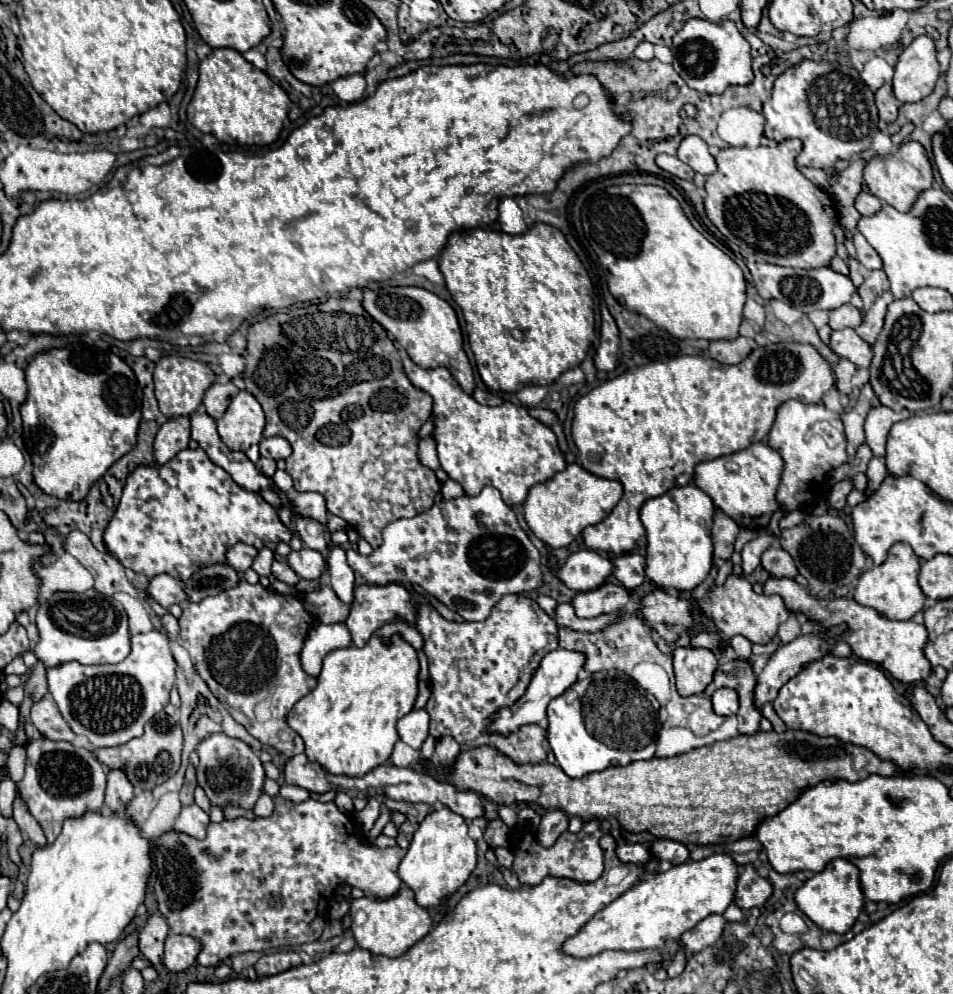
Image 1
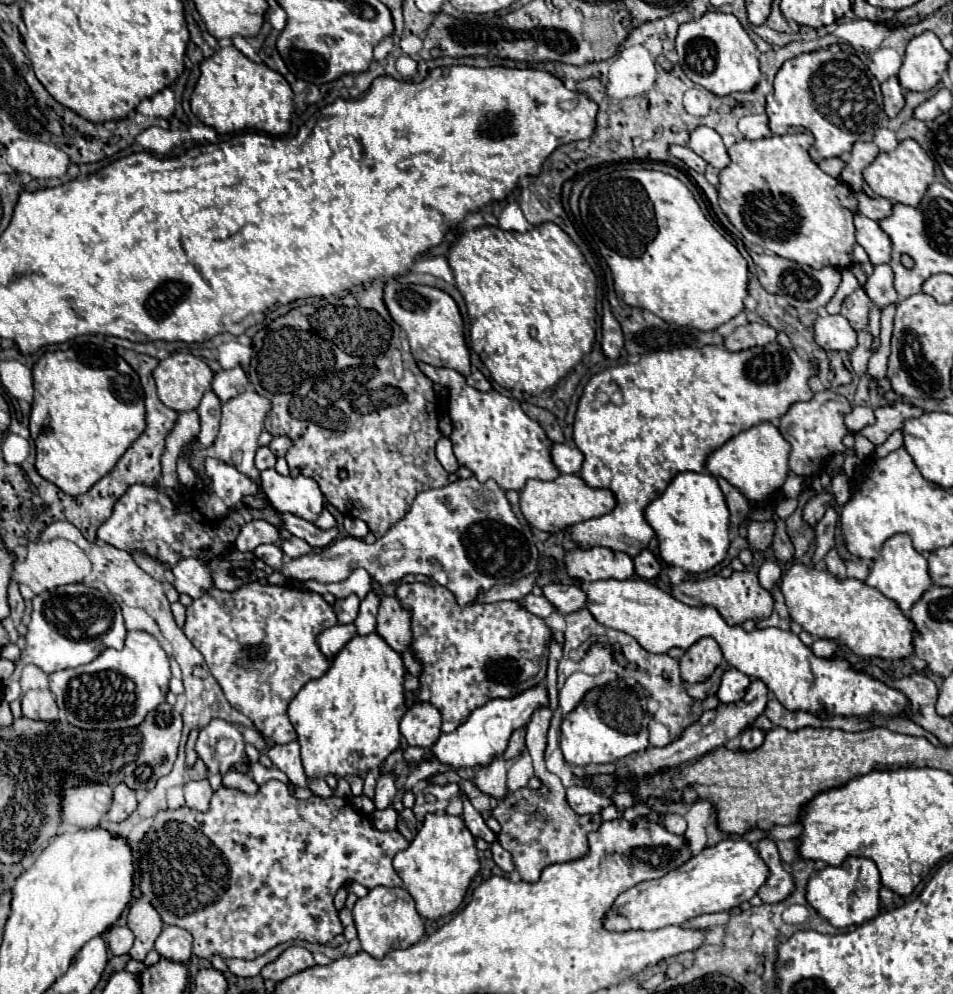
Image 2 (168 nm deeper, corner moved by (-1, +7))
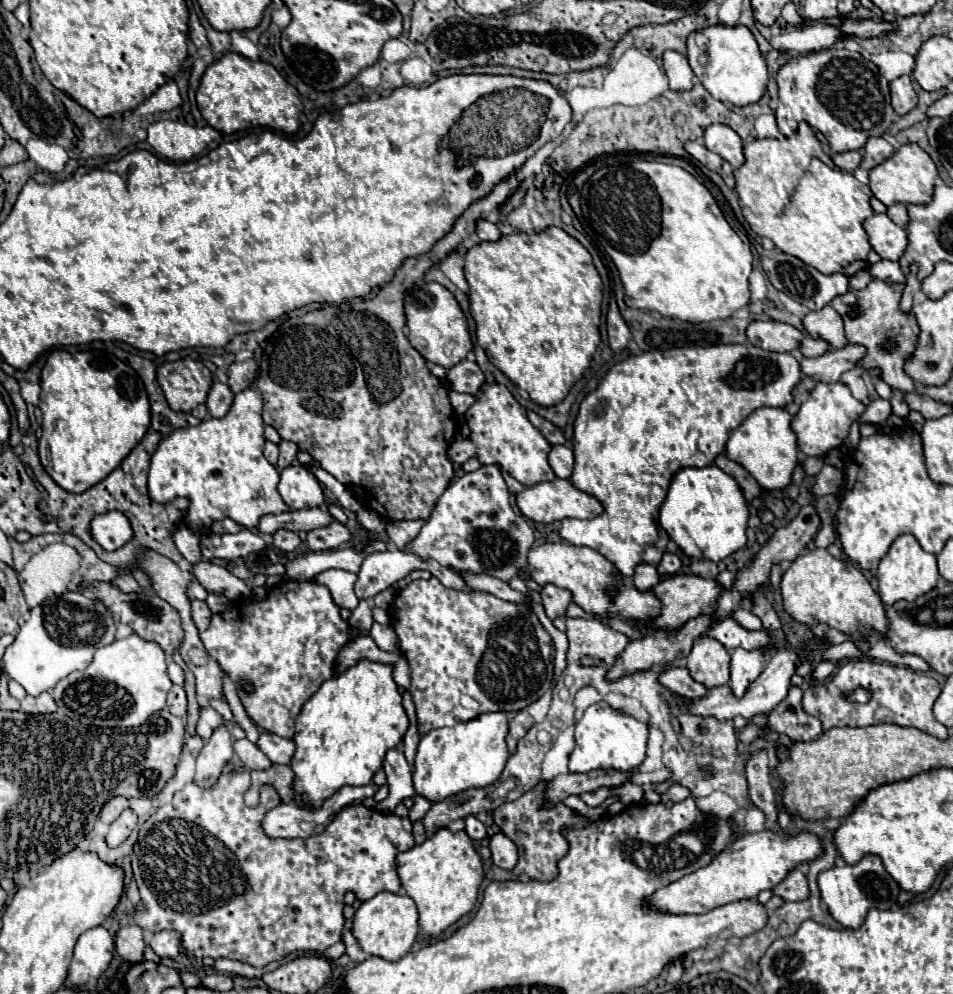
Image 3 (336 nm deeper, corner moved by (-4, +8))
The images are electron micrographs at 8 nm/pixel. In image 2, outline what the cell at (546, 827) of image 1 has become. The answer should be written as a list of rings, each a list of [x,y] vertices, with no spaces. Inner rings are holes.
[[[569,787],[567,801],[579,815],[599,813],[603,807],[611,805],[611,795],[597,787]]]

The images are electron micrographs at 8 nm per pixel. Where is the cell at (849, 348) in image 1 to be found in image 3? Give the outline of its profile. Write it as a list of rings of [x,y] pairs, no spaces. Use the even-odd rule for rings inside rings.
[[[824,306],[822,310],[808,312],[804,318],[804,328],[812,338],[820,338],[830,344],[830,348],[844,348],[848,344],[846,332],[844,332],[844,322],[840,314],[832,306]]]

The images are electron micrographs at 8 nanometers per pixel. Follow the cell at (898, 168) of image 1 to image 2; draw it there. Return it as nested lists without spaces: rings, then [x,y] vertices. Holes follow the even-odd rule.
[[[913,139],[901,141],[893,153],[879,153],[879,157],[863,171],[863,177],[875,195],[885,197],[893,203],[903,203],[903,205],[913,205],[913,207],[919,205],[927,187],[935,179],[933,161],[927,157],[921,145]]]

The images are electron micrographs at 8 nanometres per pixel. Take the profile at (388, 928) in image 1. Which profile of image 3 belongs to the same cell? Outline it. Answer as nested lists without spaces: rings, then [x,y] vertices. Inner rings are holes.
[[[378,892],[374,898],[362,902],[352,922],[354,922],[354,936],[360,948],[366,954],[380,956],[388,962],[398,962],[402,956],[410,952],[420,928],[416,902],[408,894],[392,894],[392,892]]]

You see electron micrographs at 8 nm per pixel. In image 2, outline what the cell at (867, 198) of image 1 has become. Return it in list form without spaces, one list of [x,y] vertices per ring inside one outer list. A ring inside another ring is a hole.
[[[857,191],[857,201],[859,201],[859,213],[873,219],[873,221],[879,221],[879,219],[885,219],[891,215],[891,207],[893,203],[889,199],[883,199],[883,197],[867,197],[863,191]]]

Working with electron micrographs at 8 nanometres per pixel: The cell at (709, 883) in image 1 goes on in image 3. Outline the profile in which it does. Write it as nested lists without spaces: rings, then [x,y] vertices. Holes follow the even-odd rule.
[[[762,830],[756,834],[738,836],[726,850],[716,854],[712,862],[692,874],[682,876],[676,882],[670,882],[650,894],[646,904],[654,912],[662,914],[704,914],[718,906],[756,898],[762,890],[772,890],[778,882],[786,878],[786,874],[802,864],[814,860],[822,852],[822,844],[814,834],[798,834],[782,840],[780,834]]]

